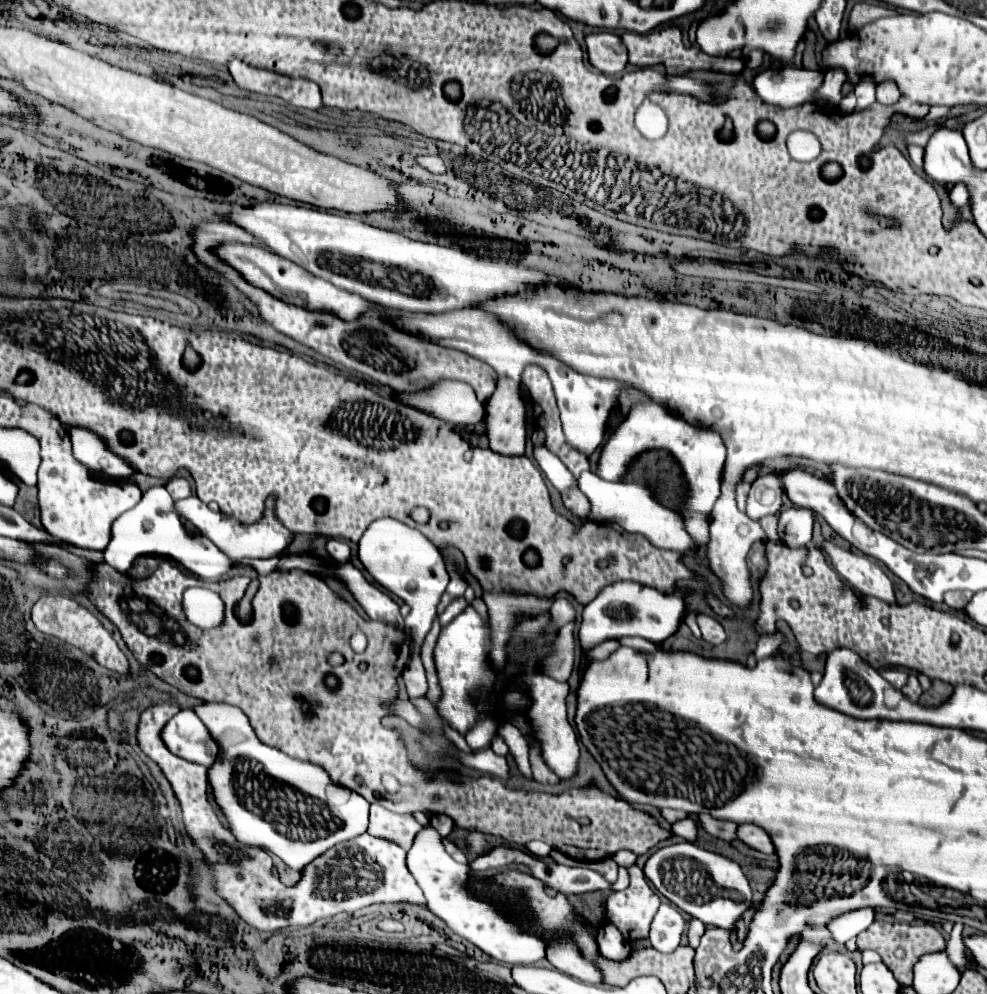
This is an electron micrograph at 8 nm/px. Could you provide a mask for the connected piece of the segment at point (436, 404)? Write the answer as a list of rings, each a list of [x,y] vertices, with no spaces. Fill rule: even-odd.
[[[446,380],[424,392],[404,392],[396,398],[406,406],[456,426],[468,426],[482,420],[482,404],[476,400],[474,390],[464,382]]]

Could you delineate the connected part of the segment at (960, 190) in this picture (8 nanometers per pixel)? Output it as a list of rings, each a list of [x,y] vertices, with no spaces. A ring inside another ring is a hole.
[[[962,184],[954,186],[954,188],[950,190],[950,200],[952,200],[952,204],[954,204],[956,208],[966,206],[966,204],[968,204],[968,190],[966,190]]]

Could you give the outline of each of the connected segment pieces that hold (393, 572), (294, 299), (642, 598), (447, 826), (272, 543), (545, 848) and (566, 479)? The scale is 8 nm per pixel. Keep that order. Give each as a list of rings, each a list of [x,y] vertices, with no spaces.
[[[380,518],[380,520],[372,522],[368,526],[368,530],[364,532],[364,536],[360,538],[358,546],[360,546],[358,558],[370,576],[379,585],[390,593],[396,594],[398,598],[402,598],[410,606],[410,614],[404,619],[404,630],[411,638],[412,656],[408,660],[406,670],[402,672],[402,678],[406,684],[408,698],[410,700],[422,698],[428,692],[428,684],[426,684],[426,672],[424,672],[424,666],[420,660],[420,646],[422,646],[428,630],[432,628],[432,622],[438,616],[436,606],[450,580],[450,576],[446,572],[446,564],[442,560],[442,554],[430,540],[426,540],[424,534],[420,534],[418,530],[398,522],[394,518]]]
[[[228,242],[224,246],[220,246],[218,256],[222,260],[226,260],[228,264],[232,264],[250,284],[256,284],[258,288],[264,288],[266,292],[270,292],[272,296],[290,302],[290,304],[302,304],[304,308],[328,308],[330,312],[340,312],[340,316],[344,316],[344,320],[352,320],[352,316],[360,316],[360,312],[364,312],[364,308],[368,308],[368,300],[350,294],[350,292],[342,292],[340,288],[336,288],[334,284],[328,284],[326,280],[320,280],[318,276],[312,276],[310,272],[302,270],[300,266],[296,266],[294,262],[270,254],[262,248],[256,246],[246,246],[246,244],[238,244],[238,242]]]
[[[628,580],[606,586],[582,612],[582,624],[578,630],[578,642],[582,650],[590,650],[606,640],[620,640],[624,636],[640,636],[654,644],[664,642],[676,632],[680,616],[686,610],[684,592],[684,588],[676,588],[674,594],[666,596],[650,586]]]
[[[432,816],[430,822],[432,822],[432,826],[434,826],[436,830],[440,830],[438,834],[442,834],[444,838],[452,832],[452,826],[454,826],[454,822],[452,822],[448,816]]]
[[[196,496],[178,500],[174,504],[174,510],[176,510],[176,514],[180,518],[192,522],[200,530],[202,536],[212,540],[232,560],[240,560],[240,558],[272,558],[276,554],[280,554],[292,542],[292,532],[276,520],[274,512],[266,512],[262,520],[258,520],[252,526],[246,526],[246,524],[240,524],[238,520],[232,520],[230,516],[224,516],[222,512],[218,512],[218,514],[212,512]]]
[[[528,842],[524,846],[526,846],[526,850],[530,854],[534,854],[534,856],[538,856],[541,860],[546,860],[546,862],[550,862],[550,860],[553,862],[553,859],[550,857],[552,848],[548,844],[544,844],[544,842]]]
[[[534,448],[534,460],[536,460],[538,468],[546,474],[546,478],[554,484],[554,488],[558,488],[560,492],[564,488],[570,488],[572,484],[576,484],[572,480],[572,474],[568,472],[568,468],[564,468],[564,464],[548,448]]]

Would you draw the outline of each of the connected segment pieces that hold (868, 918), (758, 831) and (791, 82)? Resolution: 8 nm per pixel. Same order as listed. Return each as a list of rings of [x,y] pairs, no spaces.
[[[858,908],[854,912],[844,912],[828,922],[828,930],[832,934],[832,940],[838,944],[846,944],[850,938],[856,938],[860,932],[864,932],[874,922],[874,910],[872,908]]]
[[[740,824],[738,826],[738,838],[758,852],[774,854],[774,844],[772,844],[768,832],[756,824]]]
[[[788,66],[784,70],[764,70],[754,76],[752,86],[756,88],[758,96],[774,106],[792,108],[796,104],[804,104],[814,98],[816,88],[822,84],[820,70],[804,70]]]

